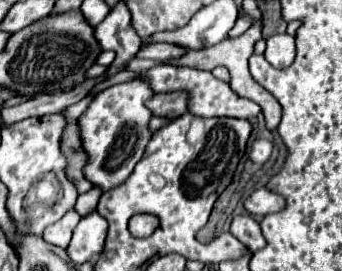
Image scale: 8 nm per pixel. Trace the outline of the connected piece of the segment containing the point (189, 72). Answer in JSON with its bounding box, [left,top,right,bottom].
[143,66,259,118]

